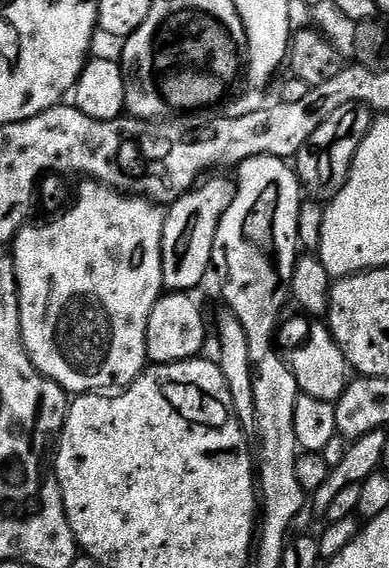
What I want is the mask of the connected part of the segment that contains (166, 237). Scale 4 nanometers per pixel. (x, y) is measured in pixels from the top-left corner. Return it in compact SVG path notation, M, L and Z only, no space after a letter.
M231 177L211 178L201 181L167 207L162 232L162 280L165 291L195 291L195 286L207 276L208 270L213 269L212 249L218 236L218 224L234 200L236 184Z

